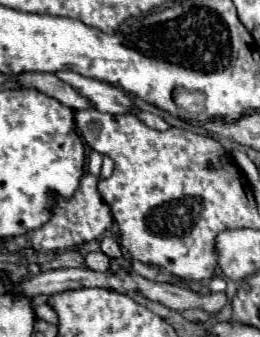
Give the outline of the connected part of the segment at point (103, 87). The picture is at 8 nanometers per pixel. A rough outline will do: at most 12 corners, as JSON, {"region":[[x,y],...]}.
{"region":[[57,72],[59,80],[85,96],[95,110],[127,114],[129,94],[85,78],[77,72]]}

